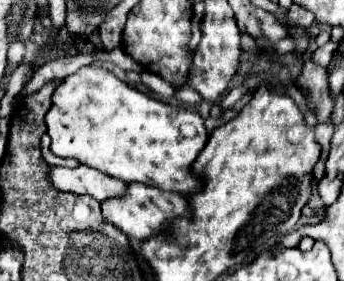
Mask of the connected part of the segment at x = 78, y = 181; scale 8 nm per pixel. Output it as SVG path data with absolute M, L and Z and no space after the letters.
M79 165L77 169L51 167L51 181L59 191L71 191L77 195L91 195L99 203L115 197L123 197L127 183L115 177L107 177L97 169Z

